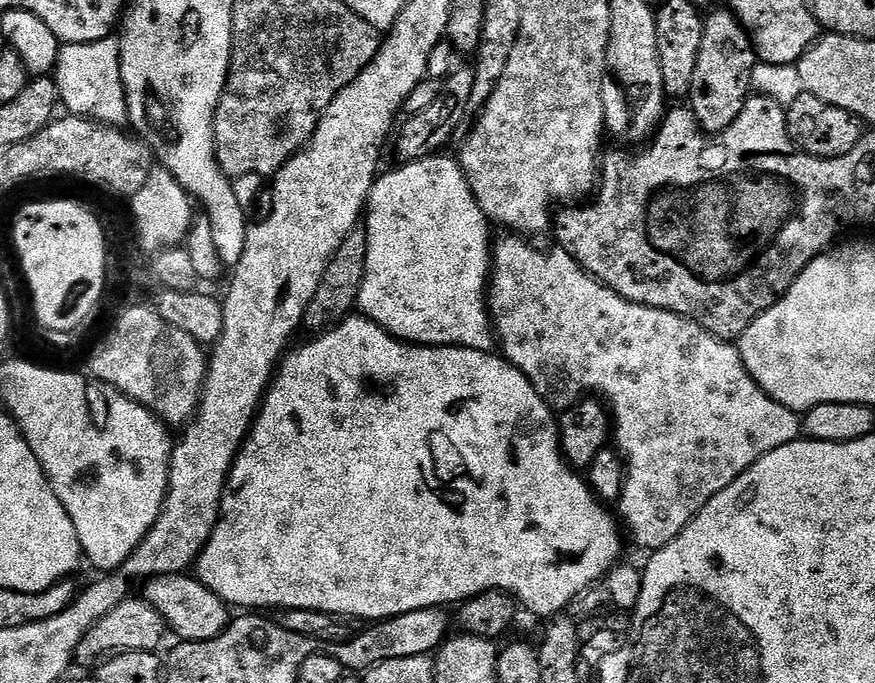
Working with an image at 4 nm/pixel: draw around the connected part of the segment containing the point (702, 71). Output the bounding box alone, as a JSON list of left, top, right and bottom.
[690,10,758,133]

